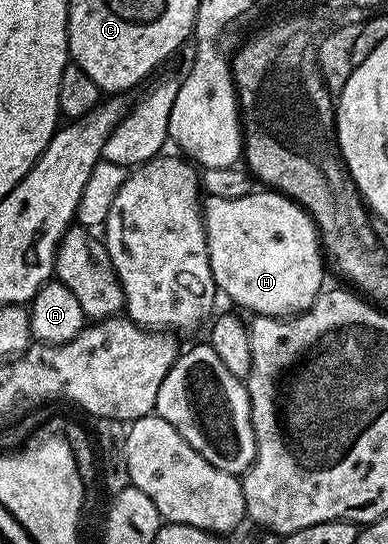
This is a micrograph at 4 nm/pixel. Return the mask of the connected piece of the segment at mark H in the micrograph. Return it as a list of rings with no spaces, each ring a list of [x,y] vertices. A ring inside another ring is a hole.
[[[253,191],[249,195],[241,195],[241,199],[217,199],[210,198],[203,207],[203,224],[207,226],[207,250],[209,251],[209,267],[211,274],[215,280],[216,290],[220,294],[223,293],[232,301],[240,310],[248,309],[248,314],[260,315],[263,317],[282,317],[284,319],[303,312],[319,296],[323,285],[323,261],[325,262],[325,250],[319,240],[319,231],[315,227],[315,221],[307,214],[306,209],[297,202],[292,201],[290,197],[286,197],[284,193],[278,191],[263,191],[267,193],[259,193]]]

